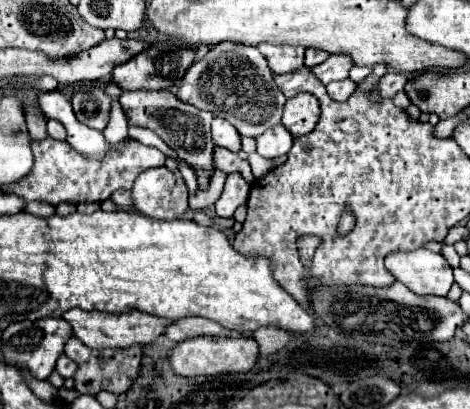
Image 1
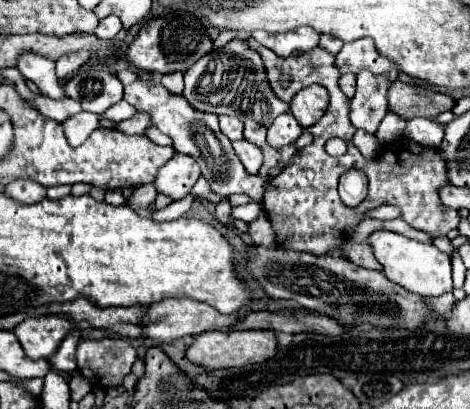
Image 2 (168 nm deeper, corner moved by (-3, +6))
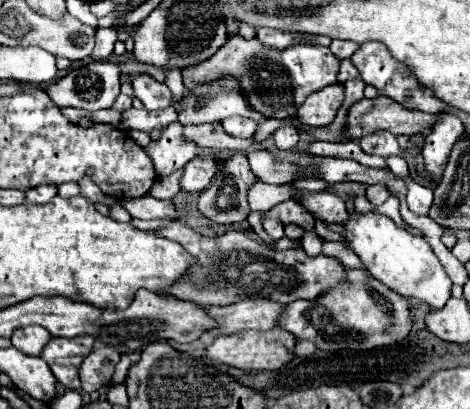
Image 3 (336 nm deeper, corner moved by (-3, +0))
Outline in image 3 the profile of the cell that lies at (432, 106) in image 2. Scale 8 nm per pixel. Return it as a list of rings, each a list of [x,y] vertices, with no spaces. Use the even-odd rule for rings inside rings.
[[[377,96],[375,100],[363,98],[347,110],[345,136],[349,140],[359,140],[361,136],[369,136],[379,130],[387,130],[395,136],[423,134],[427,126],[433,126],[437,122],[437,118],[439,114],[413,112],[383,96]]]

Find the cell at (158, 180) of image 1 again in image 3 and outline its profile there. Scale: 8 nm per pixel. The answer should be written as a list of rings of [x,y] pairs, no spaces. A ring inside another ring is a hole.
[[[205,154],[205,156],[195,156],[191,162],[185,164],[185,174],[181,178],[181,188],[185,192],[201,192],[209,186],[209,180],[217,172],[217,158],[215,154]]]

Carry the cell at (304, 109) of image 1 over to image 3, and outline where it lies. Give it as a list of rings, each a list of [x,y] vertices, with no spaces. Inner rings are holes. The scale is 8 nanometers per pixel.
[[[331,84],[315,94],[311,94],[305,104],[299,108],[297,118],[311,128],[323,128],[329,126],[335,116],[337,110],[343,104],[343,84]]]

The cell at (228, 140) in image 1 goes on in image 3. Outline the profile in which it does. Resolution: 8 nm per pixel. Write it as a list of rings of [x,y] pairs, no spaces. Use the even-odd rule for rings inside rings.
[[[229,116],[229,118],[225,118],[221,124],[223,124],[223,128],[225,128],[227,134],[239,136],[239,138],[249,138],[249,136],[253,136],[255,130],[257,130],[255,120],[245,118],[245,116]]]

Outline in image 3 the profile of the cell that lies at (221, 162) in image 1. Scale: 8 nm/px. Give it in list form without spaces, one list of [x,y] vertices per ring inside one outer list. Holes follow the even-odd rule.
[[[253,150],[247,154],[251,170],[257,178],[261,178],[267,184],[289,184],[301,178],[317,178],[317,168],[301,168],[293,162],[281,162],[271,152],[265,150]]]

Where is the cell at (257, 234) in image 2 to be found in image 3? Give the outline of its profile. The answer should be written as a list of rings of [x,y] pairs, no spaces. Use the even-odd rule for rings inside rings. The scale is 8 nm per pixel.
[[[265,220],[263,222],[263,228],[265,228],[265,232],[269,234],[269,236],[273,236],[275,240],[279,240],[279,238],[283,238],[283,222],[281,220]]]

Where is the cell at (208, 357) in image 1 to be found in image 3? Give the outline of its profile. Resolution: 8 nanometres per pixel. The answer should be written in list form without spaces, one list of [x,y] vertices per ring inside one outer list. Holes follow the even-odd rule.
[[[277,326],[267,332],[247,330],[241,334],[217,336],[215,342],[207,348],[207,356],[213,360],[219,360],[223,364],[243,368],[243,370],[279,370],[281,366],[289,364],[295,358],[295,342],[297,342],[297,338],[291,336],[291,332],[277,328]]]

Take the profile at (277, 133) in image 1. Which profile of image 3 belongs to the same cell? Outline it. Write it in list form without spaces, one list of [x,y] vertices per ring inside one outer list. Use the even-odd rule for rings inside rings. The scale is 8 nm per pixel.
[[[281,126],[275,130],[273,140],[279,150],[291,150],[299,142],[299,130],[295,126]]]

